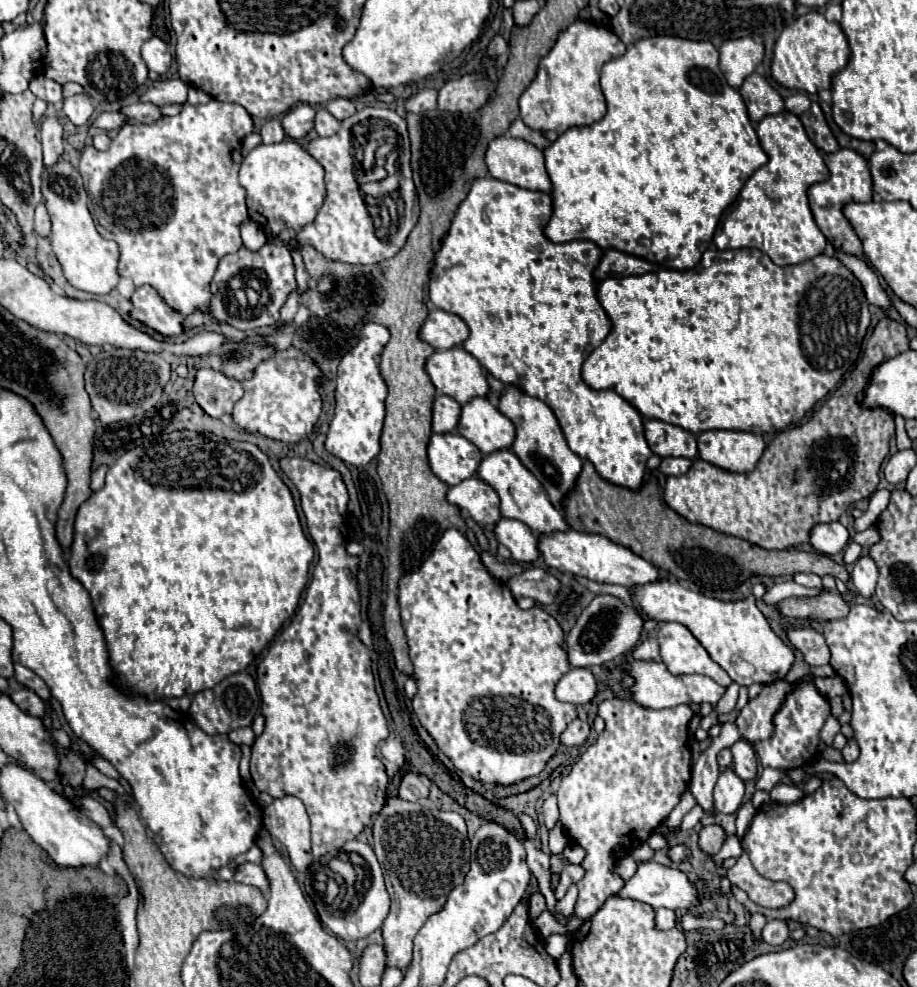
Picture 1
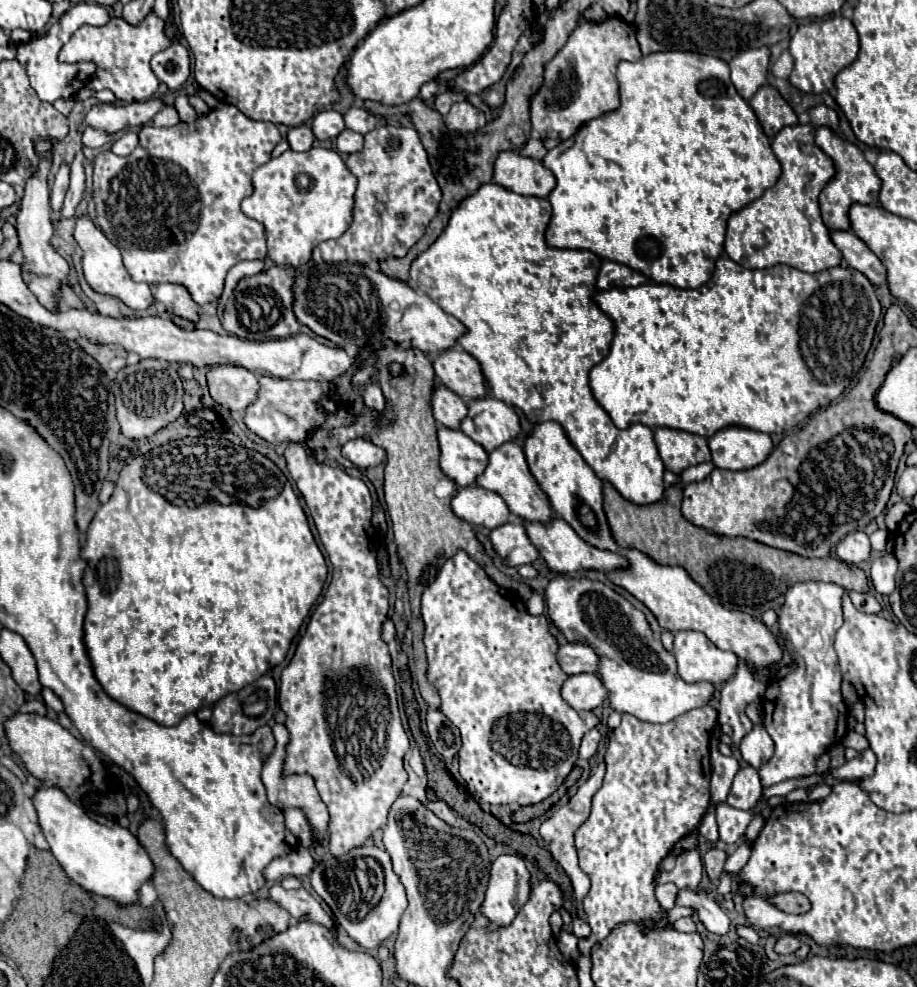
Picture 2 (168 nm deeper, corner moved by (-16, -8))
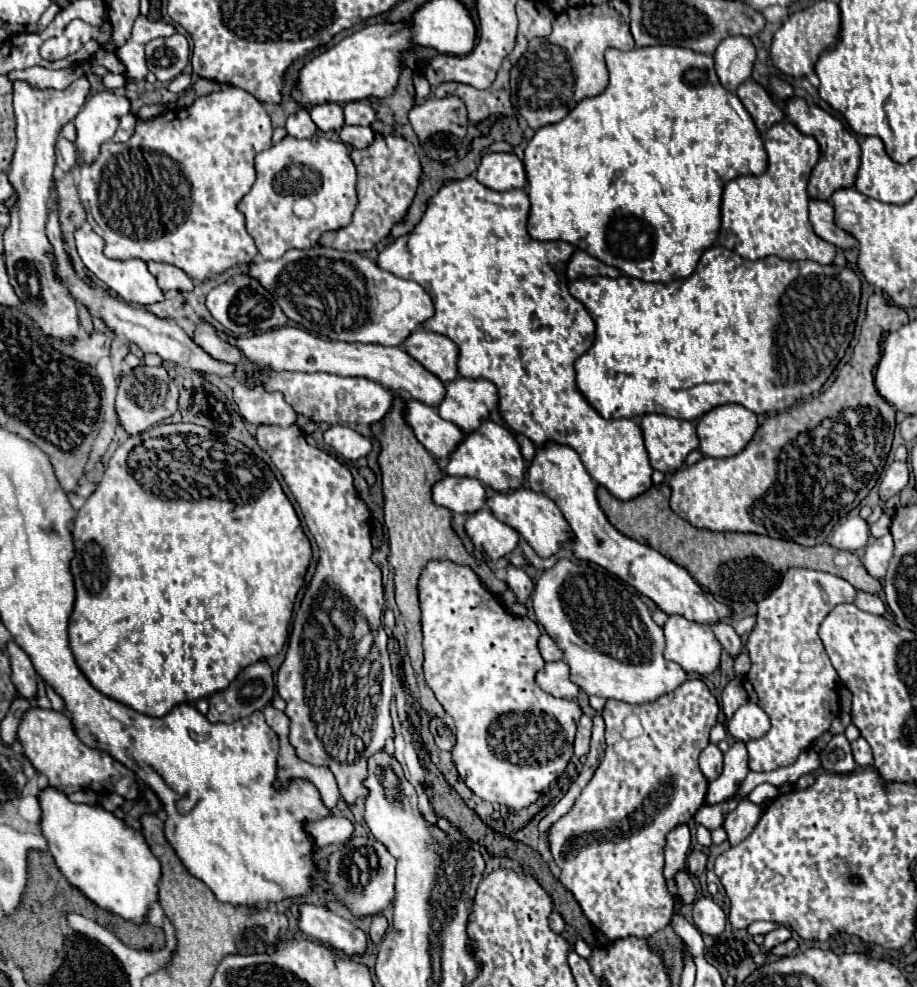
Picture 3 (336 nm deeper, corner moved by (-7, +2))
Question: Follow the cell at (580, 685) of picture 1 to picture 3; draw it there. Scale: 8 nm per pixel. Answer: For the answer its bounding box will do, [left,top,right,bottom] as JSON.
[535,661,579,699]

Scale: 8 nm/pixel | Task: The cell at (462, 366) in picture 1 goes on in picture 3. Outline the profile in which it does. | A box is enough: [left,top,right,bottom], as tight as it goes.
[401,329,459,383]

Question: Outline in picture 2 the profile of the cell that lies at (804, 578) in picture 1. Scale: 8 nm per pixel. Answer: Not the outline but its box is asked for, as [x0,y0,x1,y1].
[760,583,848,787]

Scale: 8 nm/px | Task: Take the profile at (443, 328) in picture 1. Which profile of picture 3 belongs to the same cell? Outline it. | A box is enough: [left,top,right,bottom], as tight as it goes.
[245,247,433,345]

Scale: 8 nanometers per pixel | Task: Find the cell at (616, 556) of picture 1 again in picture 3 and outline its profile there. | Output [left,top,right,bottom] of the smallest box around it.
[487,487,571,557]

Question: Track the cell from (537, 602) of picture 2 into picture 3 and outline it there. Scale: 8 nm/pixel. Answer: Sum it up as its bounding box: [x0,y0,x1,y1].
[505,565,533,603]

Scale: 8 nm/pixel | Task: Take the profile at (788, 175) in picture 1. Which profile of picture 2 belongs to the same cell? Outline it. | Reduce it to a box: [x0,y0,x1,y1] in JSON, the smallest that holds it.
[726,125,840,273]

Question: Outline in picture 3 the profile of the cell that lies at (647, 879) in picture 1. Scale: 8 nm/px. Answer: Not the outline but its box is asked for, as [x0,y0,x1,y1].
[693,897,725,937]

